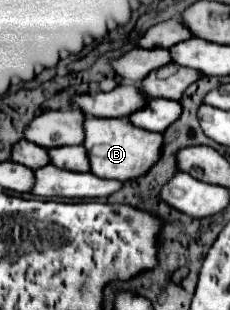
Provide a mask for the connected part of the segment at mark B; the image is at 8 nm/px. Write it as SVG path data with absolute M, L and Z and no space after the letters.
M87 117L83 123L83 129L85 129L83 147L87 149L87 155L89 155L91 173L101 179L127 181L127 179L139 177L143 175L143 171L147 171L147 167L151 167L151 163L155 163L155 159L159 159L163 135L143 131L139 127L131 127L127 123L127 117L121 117L121 119Z

